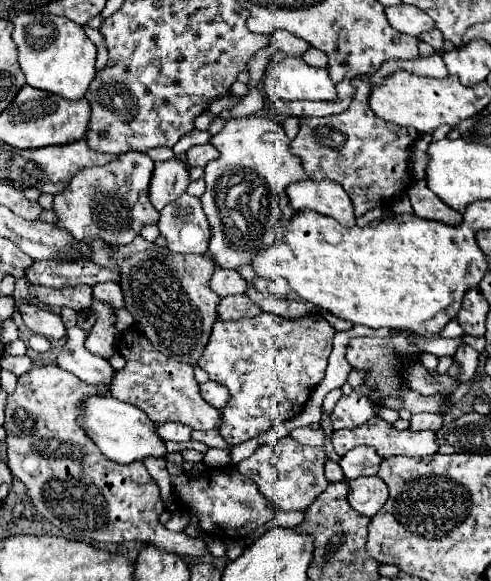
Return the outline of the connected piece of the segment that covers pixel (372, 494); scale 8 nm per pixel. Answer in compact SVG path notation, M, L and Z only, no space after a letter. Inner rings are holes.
M361 476L349 482L347 500L351 508L361 512L363 516L375 516L387 502L387 496L387 484L379 476Z

